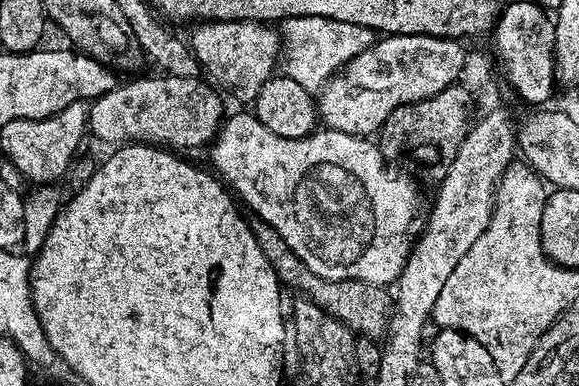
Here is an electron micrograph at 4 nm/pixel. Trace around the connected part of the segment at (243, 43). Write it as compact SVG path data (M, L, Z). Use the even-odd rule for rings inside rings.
M211 21L195 29L198 30L188 37L188 44L199 66L207 73L205 76L211 82L219 81L214 83L236 100L255 102L266 81L275 76L280 61L279 30L260 21Z

